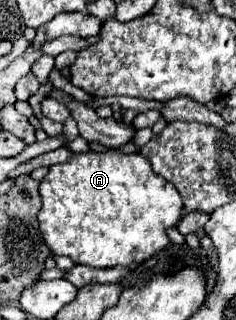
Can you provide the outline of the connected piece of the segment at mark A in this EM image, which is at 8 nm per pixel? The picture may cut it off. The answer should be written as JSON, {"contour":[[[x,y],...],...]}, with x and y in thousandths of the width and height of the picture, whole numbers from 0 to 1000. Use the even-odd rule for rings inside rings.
{"contour":[[[453,466],[453,472],[369,472],[369,478],[309,478],[301,497],[284,509],[258,509],[258,516],[225,516],[208,522],[208,541],[182,553],[174,578],[165,578],[165,603],[174,603],[174,628],[182,628],[182,647],[157,672],[165,684],[165,722],[199,759],[199,772],[216,778],[225,797],[284,797],[301,803],[318,822],[335,828],[377,828],[377,834],[411,834],[411,841],[453,841],[453,834],[487,834],[487,828],[555,828],[555,822],[606,822],[623,816],[631,803],[648,803],[665,784],[682,784],[691,772],[716,766],[716,741],[708,741],[708,716],[750,703],[767,691],[767,653],[775,653],[775,634],[767,634],[767,616],[750,603],[750,591],[733,591],[733,578],[691,559],[682,547],[665,547],[648,528],[640,528],[640,509],[597,484],[597,478],[513,478],[496,466]]]}

